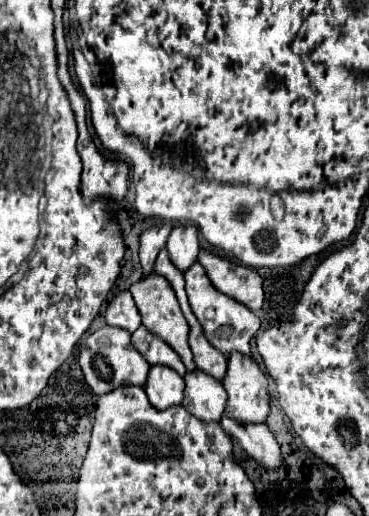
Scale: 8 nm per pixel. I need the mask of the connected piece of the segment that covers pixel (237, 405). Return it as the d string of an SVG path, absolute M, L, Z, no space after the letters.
M232 352L228 358L228 372L222 382L228 392L226 416L236 422L266 422L268 416L268 380L250 356Z

